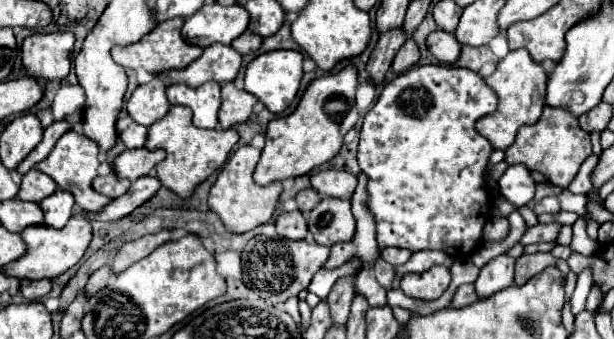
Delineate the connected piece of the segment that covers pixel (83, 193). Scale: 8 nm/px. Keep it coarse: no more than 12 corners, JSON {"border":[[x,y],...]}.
{"border":[[67,131],[37,165],[71,191],[77,205],[97,215],[111,203],[91,181],[99,147]]}

